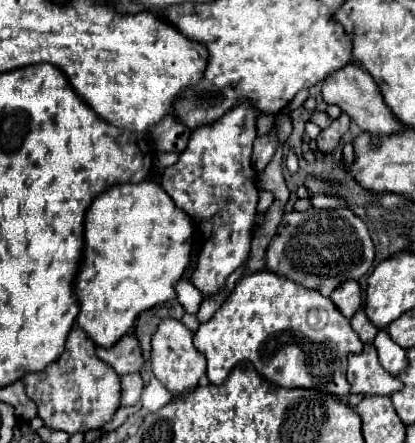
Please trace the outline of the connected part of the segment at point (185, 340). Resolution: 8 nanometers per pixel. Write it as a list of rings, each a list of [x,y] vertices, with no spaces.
[[[163,319],[153,335],[151,341],[151,367],[155,377],[173,393],[181,395],[187,391],[193,391],[205,373],[205,355],[195,349],[193,345],[193,333],[183,325],[183,321],[177,319]]]

